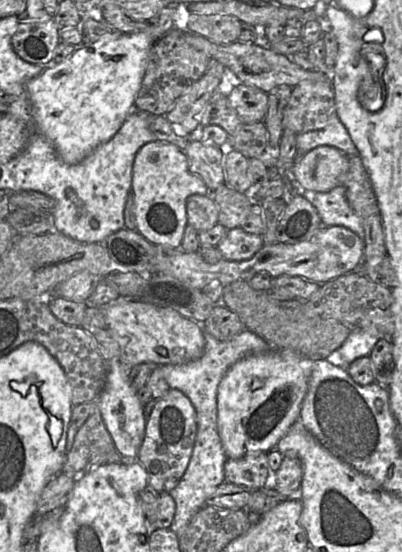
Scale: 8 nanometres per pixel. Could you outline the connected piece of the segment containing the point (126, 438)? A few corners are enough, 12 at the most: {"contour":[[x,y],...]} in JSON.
{"contour":[[108,362],[97,405],[123,461],[136,461],[148,420],[132,367]]}

